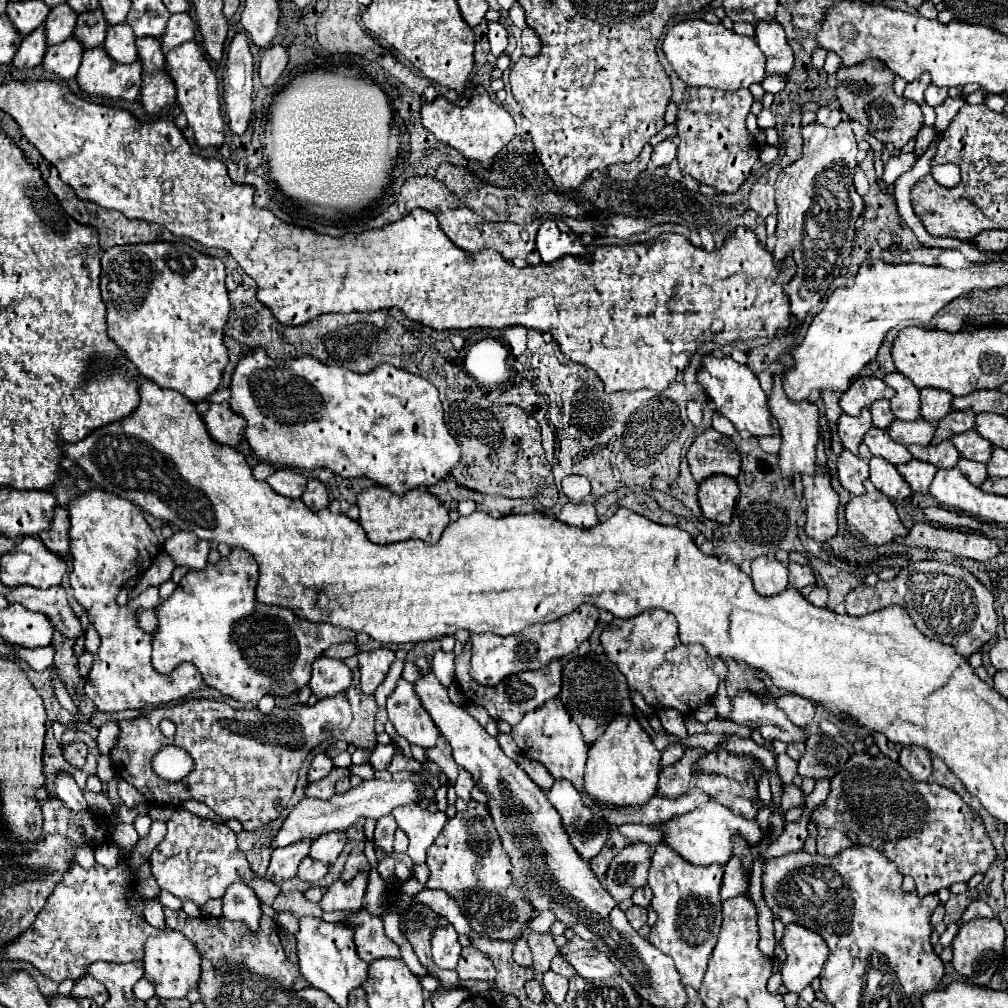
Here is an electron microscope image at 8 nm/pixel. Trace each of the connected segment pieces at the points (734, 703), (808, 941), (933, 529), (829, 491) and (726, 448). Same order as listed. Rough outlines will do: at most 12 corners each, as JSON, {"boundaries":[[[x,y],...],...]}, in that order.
{"boundaries":[[[741,692],[729,720],[757,730],[765,740],[791,744],[807,738],[773,698]],[[797,924],[785,928],[789,992],[801,992],[823,970],[827,944]],[[915,524],[905,546],[947,550],[977,562],[1001,552],[981,534]],[[819,464],[803,476],[805,534],[827,542],[837,534],[837,492]],[[709,428],[687,452],[697,482],[737,478],[741,456],[729,436]]]}

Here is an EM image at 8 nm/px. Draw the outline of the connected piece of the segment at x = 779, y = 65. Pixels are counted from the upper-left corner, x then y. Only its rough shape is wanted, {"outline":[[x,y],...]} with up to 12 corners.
{"outline":[[777,22],[755,26],[757,46],[767,56],[767,74],[793,68],[793,48]]}

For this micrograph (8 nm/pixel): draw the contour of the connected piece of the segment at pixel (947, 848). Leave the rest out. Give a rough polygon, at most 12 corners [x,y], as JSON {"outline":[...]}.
{"outline":[[905,746],[851,754],[811,812],[817,854],[873,846],[919,896],[997,854]]}

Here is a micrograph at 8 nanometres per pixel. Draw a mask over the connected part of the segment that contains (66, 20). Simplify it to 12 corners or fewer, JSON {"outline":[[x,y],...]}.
{"outline":[[69,4],[51,8],[45,26],[49,44],[73,36],[77,14]]}

